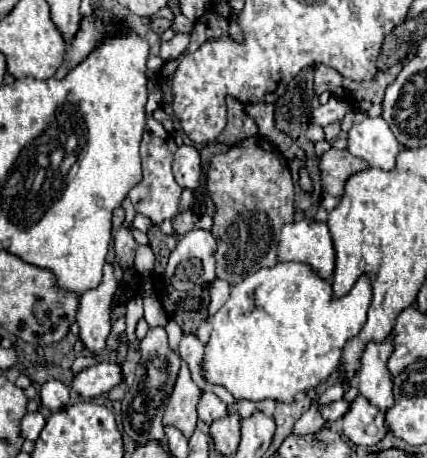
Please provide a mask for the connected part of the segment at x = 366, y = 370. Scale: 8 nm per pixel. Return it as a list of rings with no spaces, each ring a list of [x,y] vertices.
[[[387,338],[381,344],[369,342],[363,358],[361,358],[361,368],[359,368],[359,392],[373,404],[377,406],[383,414],[395,404],[393,398],[393,380],[387,370],[387,358],[391,354],[393,346],[391,340]]]

